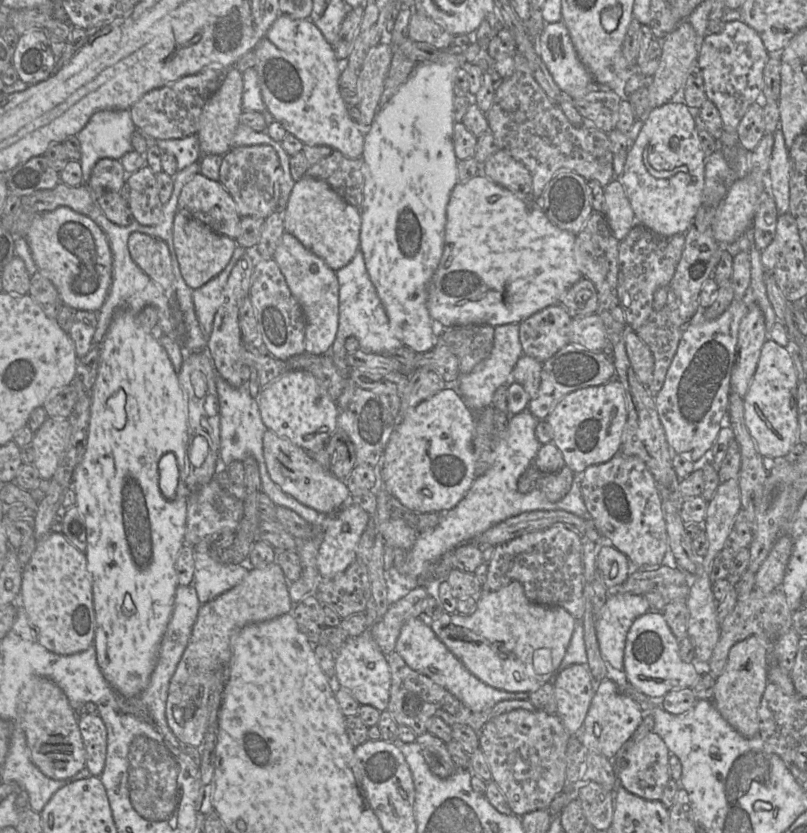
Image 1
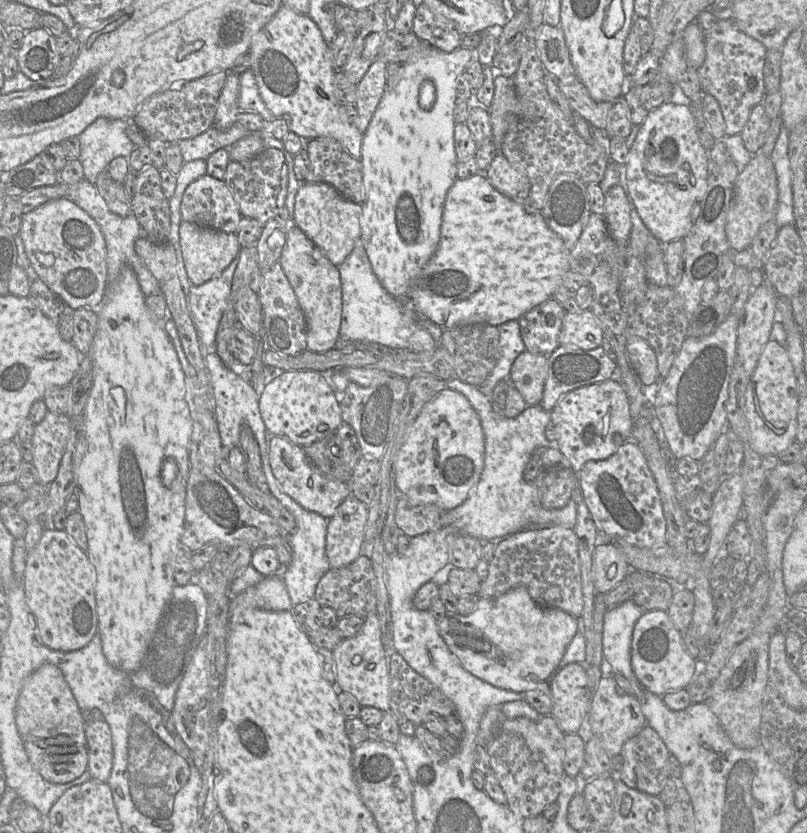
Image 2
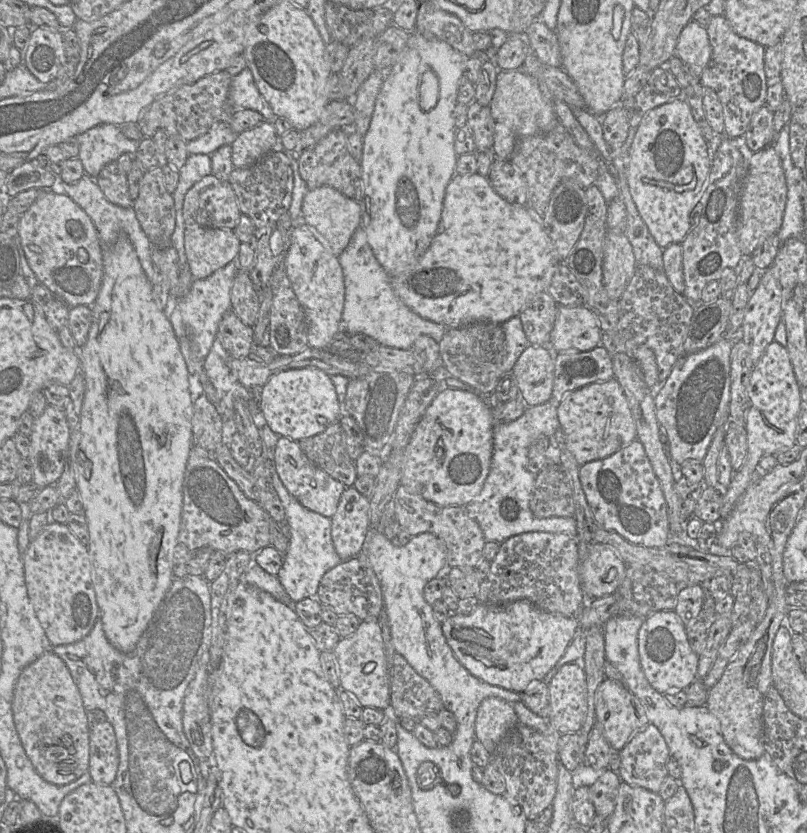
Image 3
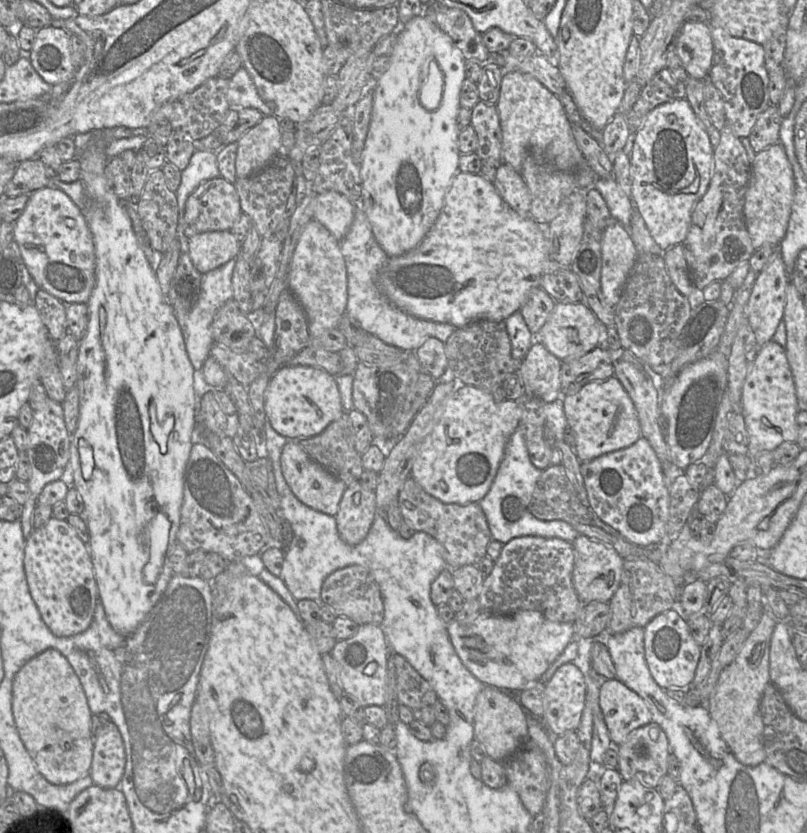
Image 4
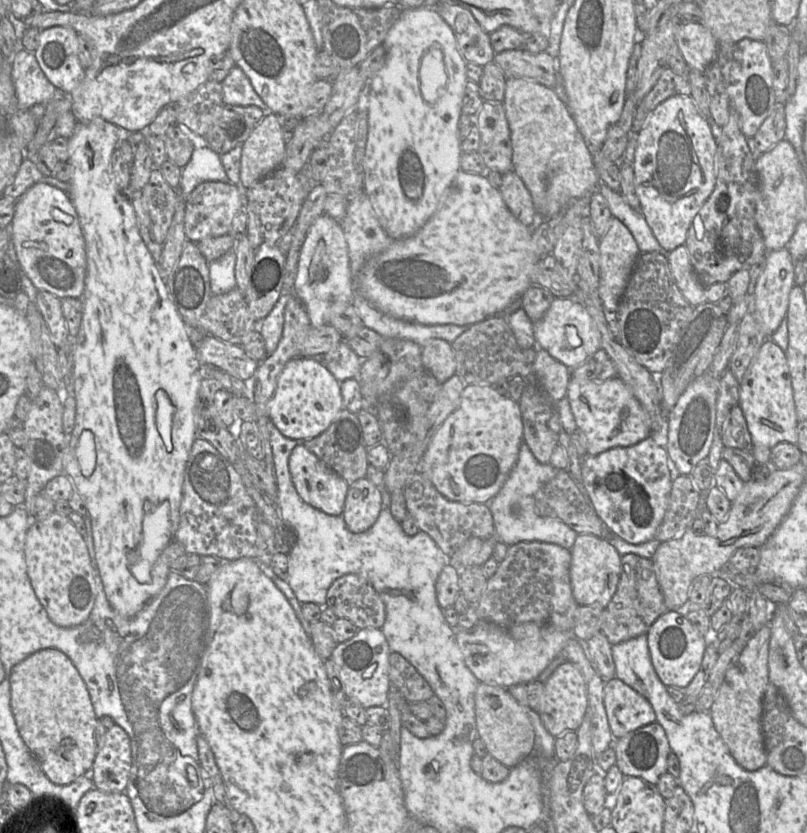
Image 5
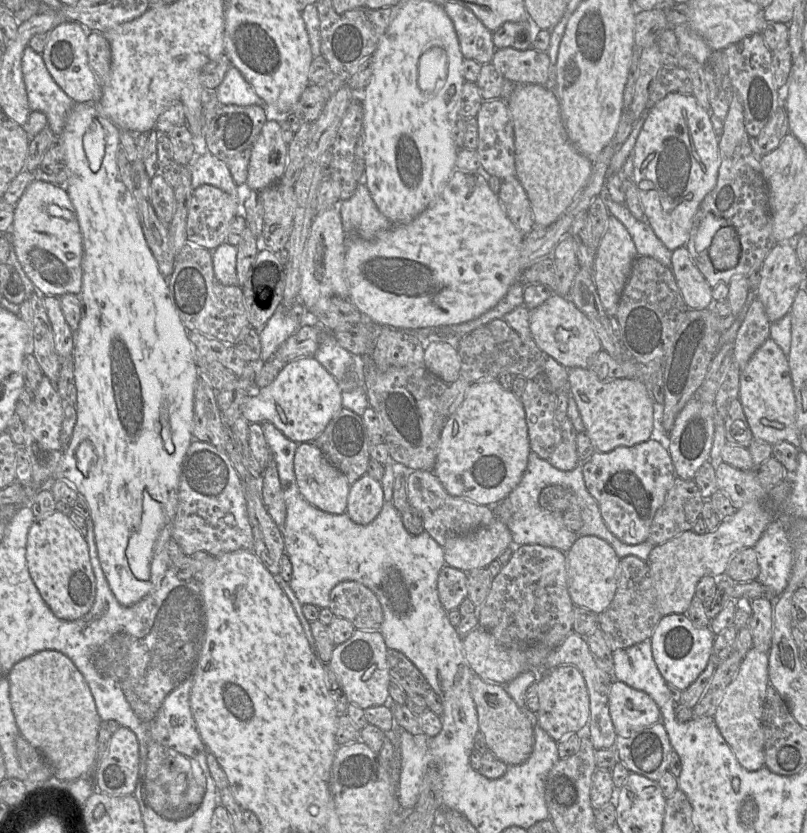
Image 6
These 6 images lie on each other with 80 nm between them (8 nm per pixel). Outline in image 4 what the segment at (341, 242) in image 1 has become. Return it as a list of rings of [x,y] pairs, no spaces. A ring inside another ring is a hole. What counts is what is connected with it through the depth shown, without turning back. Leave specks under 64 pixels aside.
[[[333,190],[315,194],[312,198],[312,217],[341,241],[352,225],[357,204]]]

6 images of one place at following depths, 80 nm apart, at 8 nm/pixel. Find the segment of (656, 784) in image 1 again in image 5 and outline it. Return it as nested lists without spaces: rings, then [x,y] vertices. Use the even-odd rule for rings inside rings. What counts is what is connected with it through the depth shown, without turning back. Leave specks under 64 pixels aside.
[[[656,721],[615,739],[613,747],[616,765],[625,777],[639,777],[656,785],[667,772],[671,749],[665,730]]]

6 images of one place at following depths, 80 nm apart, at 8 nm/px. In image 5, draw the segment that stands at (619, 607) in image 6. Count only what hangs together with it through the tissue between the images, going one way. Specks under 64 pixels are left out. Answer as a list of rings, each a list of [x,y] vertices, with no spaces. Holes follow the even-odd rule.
[[[635,554],[623,555],[617,590],[603,613],[601,632],[609,643],[615,645],[647,634],[657,618],[667,611],[652,560]]]

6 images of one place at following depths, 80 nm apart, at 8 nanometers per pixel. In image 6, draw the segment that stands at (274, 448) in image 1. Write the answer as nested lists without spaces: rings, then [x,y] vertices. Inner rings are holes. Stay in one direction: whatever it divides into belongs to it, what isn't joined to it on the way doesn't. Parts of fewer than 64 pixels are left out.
[[[311,442],[299,444],[293,463],[299,491],[310,504],[332,514],[346,512],[350,484],[345,475],[328,461],[317,446]]]

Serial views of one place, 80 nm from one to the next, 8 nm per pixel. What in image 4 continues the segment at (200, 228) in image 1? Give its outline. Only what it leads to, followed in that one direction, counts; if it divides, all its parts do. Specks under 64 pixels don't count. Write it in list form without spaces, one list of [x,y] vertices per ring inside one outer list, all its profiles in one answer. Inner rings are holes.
[[[230,230],[195,234],[188,239],[188,253],[195,268],[205,274],[241,253],[241,243]]]

